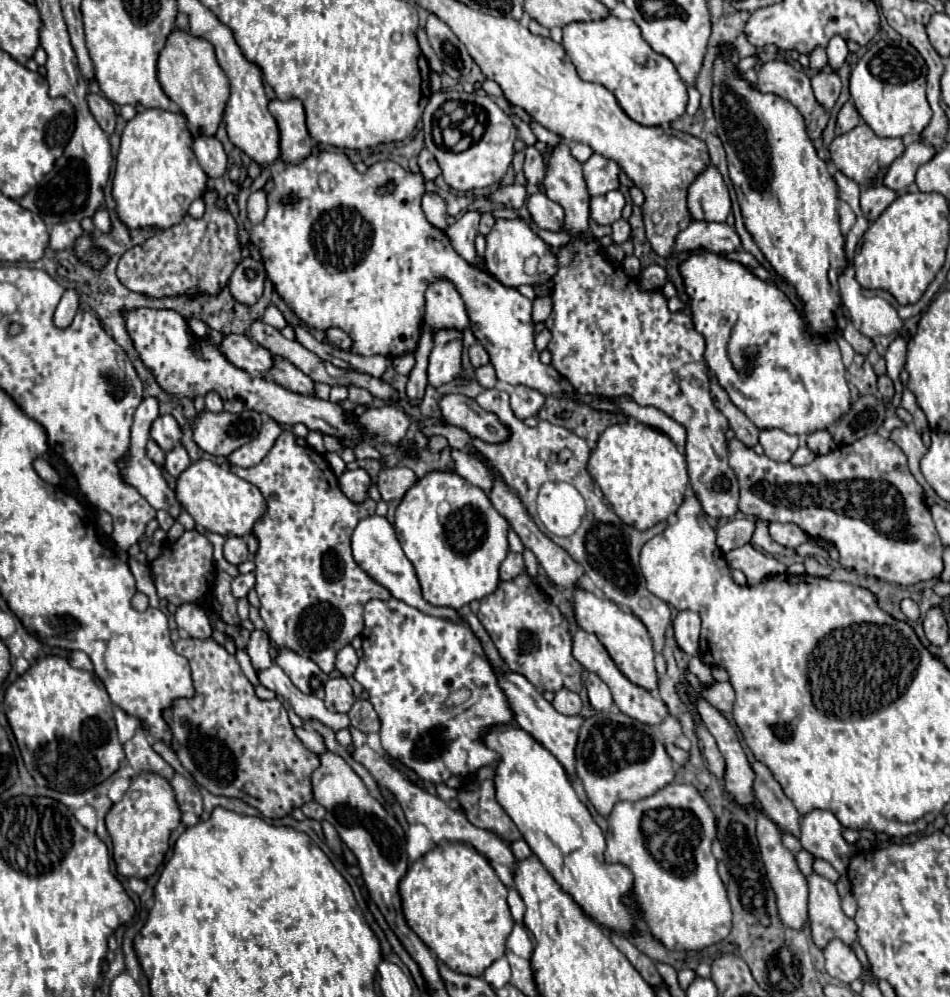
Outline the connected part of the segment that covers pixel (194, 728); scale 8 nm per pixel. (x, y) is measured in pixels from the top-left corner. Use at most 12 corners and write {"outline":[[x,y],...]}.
{"outline":[[179,638],[165,710],[197,784],[265,818],[313,800],[319,756],[213,638]]}

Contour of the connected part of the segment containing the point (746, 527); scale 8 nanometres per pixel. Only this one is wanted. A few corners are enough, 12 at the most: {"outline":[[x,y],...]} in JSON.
{"outline":[[731,520],[717,528],[723,554],[751,540],[751,520]]}

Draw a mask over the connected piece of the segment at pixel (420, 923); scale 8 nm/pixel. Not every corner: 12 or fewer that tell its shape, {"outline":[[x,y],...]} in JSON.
{"outline":[[467,844],[399,884],[409,928],[481,976],[513,928],[507,886]]}

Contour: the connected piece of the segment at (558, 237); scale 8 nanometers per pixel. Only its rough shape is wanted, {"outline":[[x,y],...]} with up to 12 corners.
{"outline":[[533,221],[531,229],[548,245],[559,247],[573,239],[563,231],[540,229]]}

